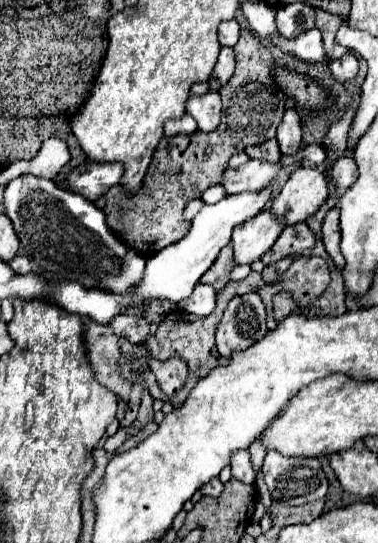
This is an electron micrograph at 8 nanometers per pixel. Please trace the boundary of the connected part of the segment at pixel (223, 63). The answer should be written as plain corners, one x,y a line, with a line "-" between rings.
224,47
218,55
218,63
212,71
212,77
210,77
210,89
218,91
222,87
222,83
232,77
234,73
234,49
232,47

